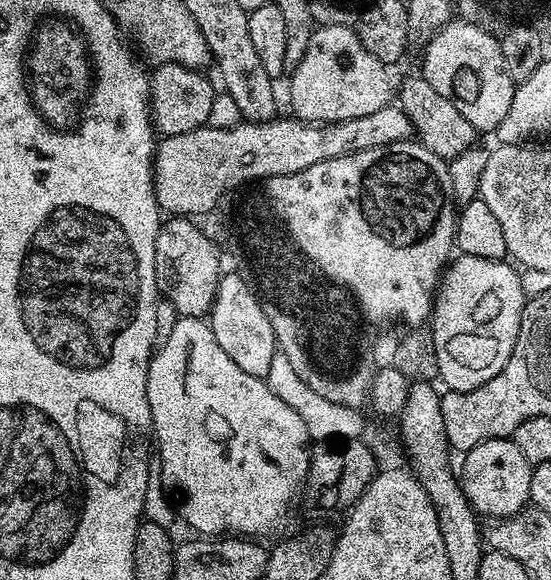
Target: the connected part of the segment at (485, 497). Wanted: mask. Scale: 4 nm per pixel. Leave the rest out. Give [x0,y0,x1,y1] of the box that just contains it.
[461,438,533,520]

